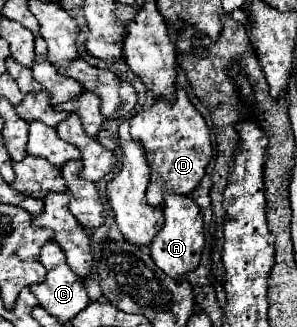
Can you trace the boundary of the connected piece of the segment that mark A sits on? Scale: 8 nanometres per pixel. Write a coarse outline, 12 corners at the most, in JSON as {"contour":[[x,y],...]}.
{"contour":[[164,195],[166,223],[150,243],[168,277],[200,265],[204,223],[186,195]]}

